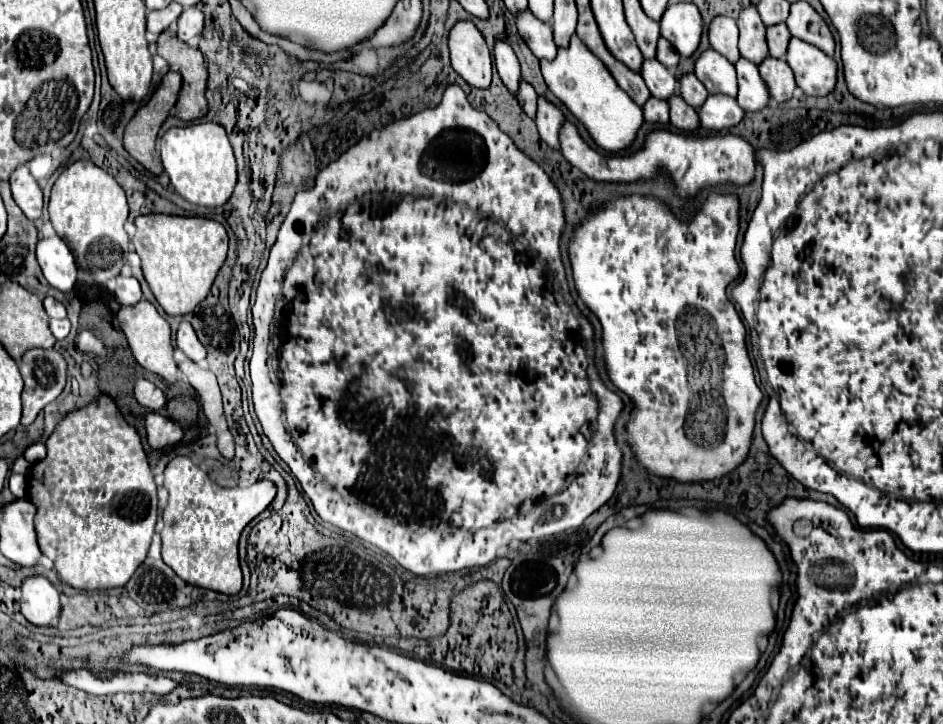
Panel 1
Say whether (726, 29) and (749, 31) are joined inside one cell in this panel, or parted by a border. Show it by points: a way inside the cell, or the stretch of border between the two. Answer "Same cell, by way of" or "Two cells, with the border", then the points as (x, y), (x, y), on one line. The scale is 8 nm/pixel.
Two cells, with the border (737, 19), (737, 27), (739, 28), (738, 46), (741, 57)

